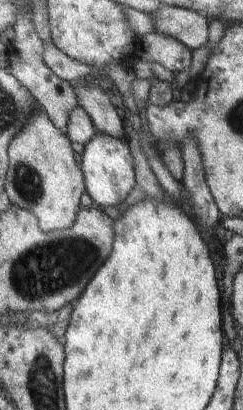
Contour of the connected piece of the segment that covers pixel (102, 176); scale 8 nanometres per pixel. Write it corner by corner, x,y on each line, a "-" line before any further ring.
98,132
90,140
90,144
86,144
82,156
81,166
87,185
87,194
93,204
100,209
107,206
114,207
116,204
124,202
138,186
134,156
128,146
127,137
114,138
104,132

